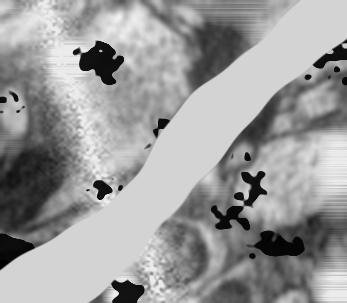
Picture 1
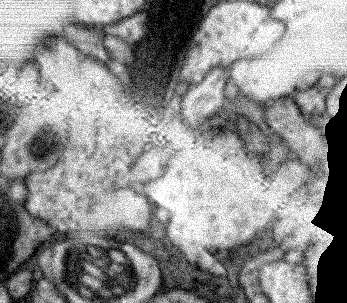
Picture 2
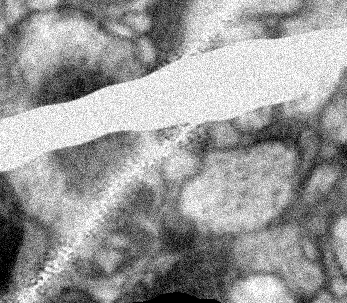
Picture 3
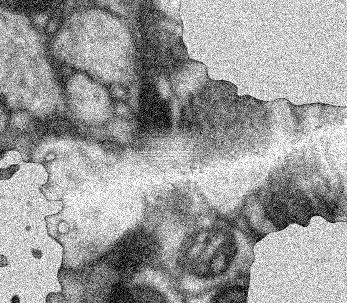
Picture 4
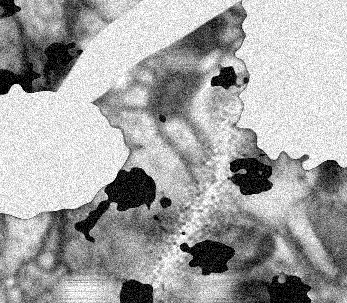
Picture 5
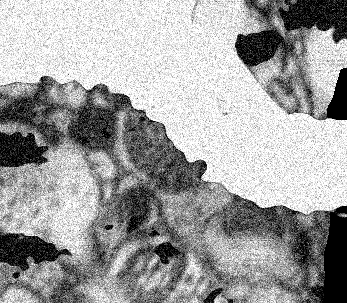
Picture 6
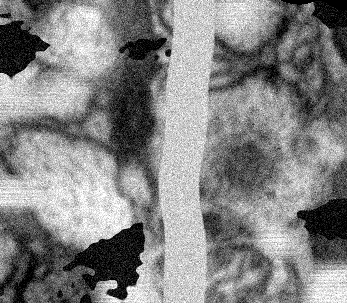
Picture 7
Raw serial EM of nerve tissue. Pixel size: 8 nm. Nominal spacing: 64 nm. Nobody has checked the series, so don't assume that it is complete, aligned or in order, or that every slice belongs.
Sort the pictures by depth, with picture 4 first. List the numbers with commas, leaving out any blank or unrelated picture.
4, 6, 5, 3, 7, 1, 2

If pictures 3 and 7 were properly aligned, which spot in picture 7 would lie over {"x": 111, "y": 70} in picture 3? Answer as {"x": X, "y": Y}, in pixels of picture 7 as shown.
{"x": 225, "y": 130}

